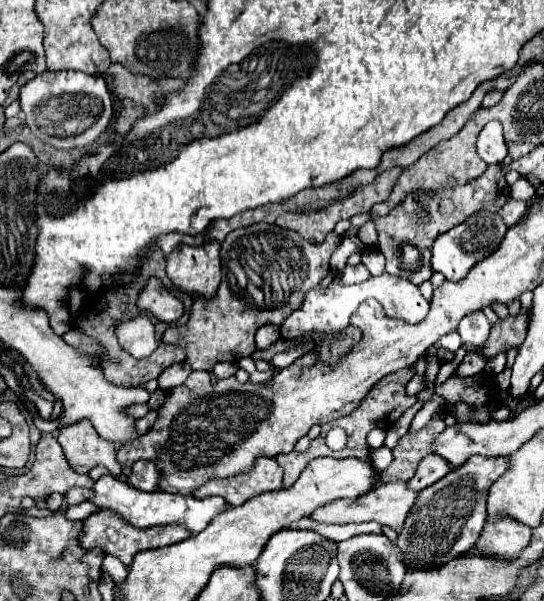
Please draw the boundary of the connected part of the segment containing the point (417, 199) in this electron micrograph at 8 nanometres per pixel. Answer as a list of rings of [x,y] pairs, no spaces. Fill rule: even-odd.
[[[492,164],[480,178],[466,182],[462,186],[450,186],[450,188],[440,188],[436,192],[424,192],[418,190],[414,194],[408,194],[402,204],[398,204],[388,216],[376,218],[376,228],[378,228],[378,242],[380,242],[380,252],[386,256],[386,272],[392,276],[404,276],[414,284],[422,284],[424,280],[430,280],[432,276],[432,266],[430,266],[430,254],[432,254],[432,244],[434,240],[448,232],[450,228],[458,226],[464,222],[468,216],[480,210],[492,210],[498,212],[510,198],[510,186],[506,182],[506,164]],[[404,246],[414,246],[420,252],[420,270],[412,272],[404,268],[402,264],[402,248]]]

